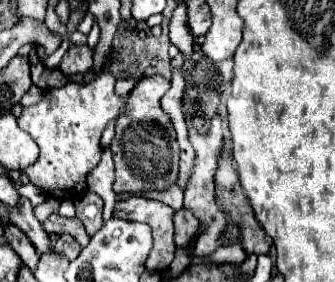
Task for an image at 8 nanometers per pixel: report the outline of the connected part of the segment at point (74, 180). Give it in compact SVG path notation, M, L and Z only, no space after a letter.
M105 72L87 84L67 82L61 88L51 88L43 94L39 104L23 108L17 124L41 150L37 162L25 168L29 180L57 200L77 198L85 190L87 174L101 162L101 134L123 104L123 98L115 94L113 74Z

